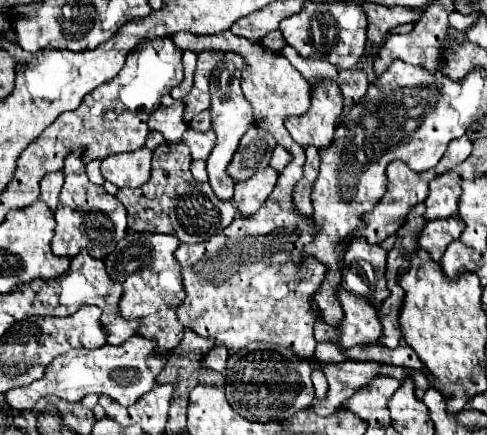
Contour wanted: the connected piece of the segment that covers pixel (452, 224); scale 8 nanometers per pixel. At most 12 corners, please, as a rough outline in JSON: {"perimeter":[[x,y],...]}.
{"perimeter":[[460,218],[426,222],[418,248],[438,262],[446,246],[460,238]]}

